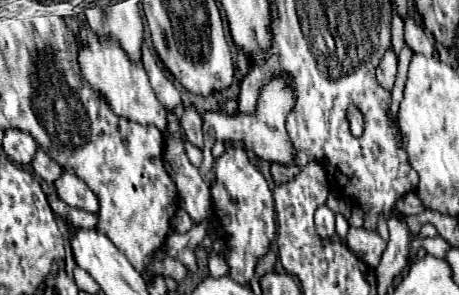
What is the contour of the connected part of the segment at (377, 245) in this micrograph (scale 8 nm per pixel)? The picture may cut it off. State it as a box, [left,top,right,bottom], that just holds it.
[346,228,386,268]

